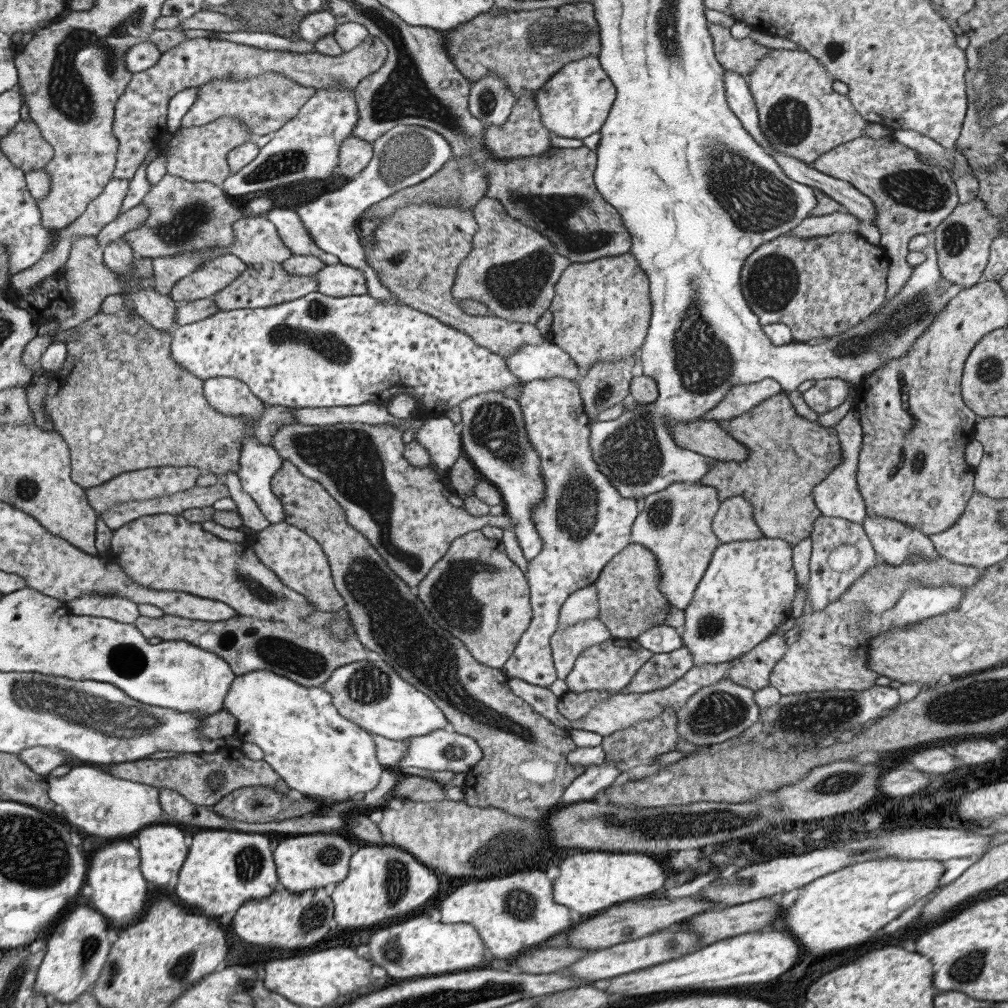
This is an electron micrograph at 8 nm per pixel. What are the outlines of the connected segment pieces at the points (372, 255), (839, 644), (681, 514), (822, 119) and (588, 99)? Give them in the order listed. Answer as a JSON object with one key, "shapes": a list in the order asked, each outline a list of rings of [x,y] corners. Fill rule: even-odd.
{"shapes":[[[[407,202],[398,206],[390,216],[379,220],[377,229],[371,234],[375,243],[364,247],[364,258],[379,282],[390,289],[399,303],[452,326],[500,357],[511,356],[524,344],[541,344],[547,338],[539,333],[535,325],[509,322],[493,315],[473,316],[456,305],[450,290],[461,259],[471,250],[471,239],[477,228],[472,208],[461,210],[460,206],[450,202],[445,205]]],[[[807,537],[805,540],[802,540],[801,542],[797,542],[792,546],[792,555],[791,555],[791,563],[793,566],[793,570],[795,572],[796,576],[796,584],[800,586],[801,588],[805,589],[806,591],[806,599],[803,605],[803,608],[801,610],[801,615],[797,618],[796,628],[798,629],[798,638],[790,645],[786,646],[785,652],[782,654],[781,658],[776,661],[775,666],[771,669],[771,672],[769,673],[768,678],[768,684],[772,687],[775,687],[781,695],[787,696],[788,694],[801,694],[802,692],[813,692],[814,690],[819,693],[822,690],[851,690],[857,692],[865,690],[871,686],[874,685],[873,682],[875,682],[875,678],[877,678],[879,675],[875,672],[873,672],[868,666],[867,666],[867,653],[869,649],[870,644],[870,638],[872,638],[871,633],[862,633],[858,629],[858,622],[862,620],[862,611],[864,612],[870,612],[870,614],[881,614],[882,612],[885,612],[886,610],[889,610],[890,608],[893,608],[893,605],[896,603],[896,600],[900,597],[900,594],[908,587],[910,586],[910,582],[918,582],[921,586],[942,586],[942,584],[956,584],[957,586],[963,586],[968,587],[971,586],[979,577],[980,572],[982,570],[979,570],[975,567],[971,566],[964,566],[959,564],[954,564],[953,562],[947,561],[943,558],[935,558],[935,560],[917,560],[917,562],[903,562],[903,564],[899,565],[889,565],[885,564],[883,561],[879,561],[881,564],[877,564],[877,566],[873,566],[873,568],[869,568],[867,572],[865,572],[860,577],[857,577],[835,600],[829,601],[829,604],[827,606],[824,606],[821,610],[813,610],[811,608],[810,602],[807,601],[807,590],[806,587],[808,586],[809,582],[809,573],[807,572],[807,567],[809,567],[809,556],[810,556],[810,548],[811,543],[809,540],[809,537]]],[[[699,482],[668,485],[664,490],[645,497],[643,508],[631,525],[630,542],[647,547],[653,553],[660,575],[658,591],[670,606],[683,611],[691,602],[713,550],[721,543],[711,528],[720,502],[715,489]]],[[[772,48],[745,79],[758,112],[759,128],[780,153],[811,164],[834,146],[864,134],[866,120],[845,95],[833,91],[834,79],[816,58],[803,50]]],[[[589,55],[567,62],[533,94],[542,125],[547,130],[554,136],[582,140],[603,126],[613,104],[615,90],[600,67],[598,57]]]]}

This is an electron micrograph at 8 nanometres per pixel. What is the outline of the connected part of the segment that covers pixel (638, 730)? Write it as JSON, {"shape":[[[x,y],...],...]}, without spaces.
{"shape":[[[667,708],[662,710],[662,713],[655,718],[650,718],[649,720],[642,720],[631,727],[627,727],[621,731],[615,731],[608,736],[602,737],[601,746],[605,753],[605,761],[611,761],[615,768],[618,768],[617,778],[614,780],[614,786],[619,786],[625,784],[627,781],[633,780],[633,778],[641,779],[646,771],[651,773],[651,770],[658,769],[659,766],[652,763],[655,756],[659,754],[665,754],[674,750],[675,744],[677,744],[682,738],[677,736],[676,733],[676,716],[674,715],[675,710],[673,708]]]}

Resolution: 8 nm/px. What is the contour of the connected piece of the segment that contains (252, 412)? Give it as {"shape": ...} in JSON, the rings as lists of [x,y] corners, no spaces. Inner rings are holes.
{"shape":[[[217,376],[202,381],[204,399],[219,414],[258,418],[264,412],[264,405],[248,386],[235,378]]]}

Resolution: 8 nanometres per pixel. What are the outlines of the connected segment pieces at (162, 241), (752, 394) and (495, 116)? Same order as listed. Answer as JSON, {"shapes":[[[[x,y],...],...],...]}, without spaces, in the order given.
{"shapes":[[[[165,173],[153,184],[142,198],[141,205],[149,209],[149,216],[141,227],[126,232],[122,239],[130,244],[134,256],[154,259],[189,251],[226,247],[233,240],[233,222],[247,216],[233,208],[220,185],[209,182],[187,182],[182,178]]],[[[763,379],[748,385],[732,386],[723,399],[704,412],[700,418],[703,420],[721,421],[748,412],[753,406],[757,406],[766,398],[781,392],[778,382],[771,379]]],[[[485,73],[484,76],[470,84],[468,111],[485,128],[487,125],[499,126],[506,121],[516,99],[495,73]]]]}

